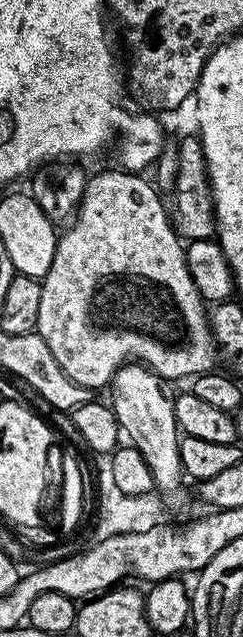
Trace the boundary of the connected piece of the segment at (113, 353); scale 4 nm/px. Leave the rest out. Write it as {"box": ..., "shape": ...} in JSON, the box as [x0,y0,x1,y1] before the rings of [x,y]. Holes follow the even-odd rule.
{"box":[37,167,217,391],"shape":[[[119,167],[107,169],[104,173],[97,174],[96,177],[95,174],[88,176],[87,186],[83,192],[83,201],[79,204],[79,212],[76,213],[75,220],[62,230],[61,236],[56,240],[53,267],[41,278],[43,282],[41,287],[41,308],[37,315],[39,337],[45,339],[45,347],[49,347],[49,351],[53,351],[53,359],[57,359],[57,367],[61,367],[61,371],[65,371],[65,375],[69,375],[69,379],[73,379],[73,383],[92,391],[98,391],[102,385],[103,388],[110,386],[116,371],[130,361],[147,366],[160,379],[168,379],[167,377],[194,379],[199,374],[210,373],[216,368],[217,346],[215,336],[211,333],[208,306],[205,304],[203,296],[197,291],[197,283],[187,266],[184,242],[173,228],[168,206],[167,209],[163,206],[163,201],[159,198],[161,196],[160,190],[148,178],[148,182],[145,178],[147,177],[140,175],[138,172],[124,172]],[[126,269],[131,269],[131,313],[127,309],[121,310],[119,318],[115,321],[115,330],[111,330],[110,319],[103,313],[95,313],[95,281],[90,277],[90,273],[123,273]]]}

